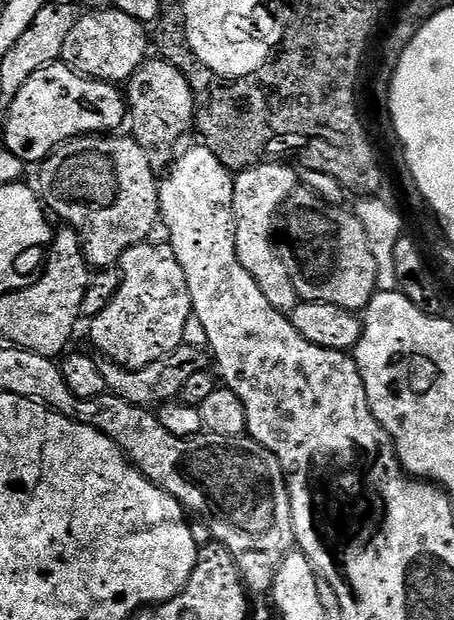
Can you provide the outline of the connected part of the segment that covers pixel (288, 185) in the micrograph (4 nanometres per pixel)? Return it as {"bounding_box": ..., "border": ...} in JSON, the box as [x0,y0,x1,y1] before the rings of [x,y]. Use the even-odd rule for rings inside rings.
{"bounding_box":[232,162,301,314],"border":[[[269,162],[247,168],[245,172],[235,173],[234,202],[232,213],[236,215],[236,249],[238,262],[246,266],[250,278],[258,282],[258,290],[266,294],[266,302],[274,306],[274,310],[290,314],[301,303],[298,290],[294,290],[292,269],[289,261],[280,257],[276,244],[272,241],[272,231],[277,231],[278,217],[290,194],[296,191],[298,181],[296,172],[288,162]]]}

